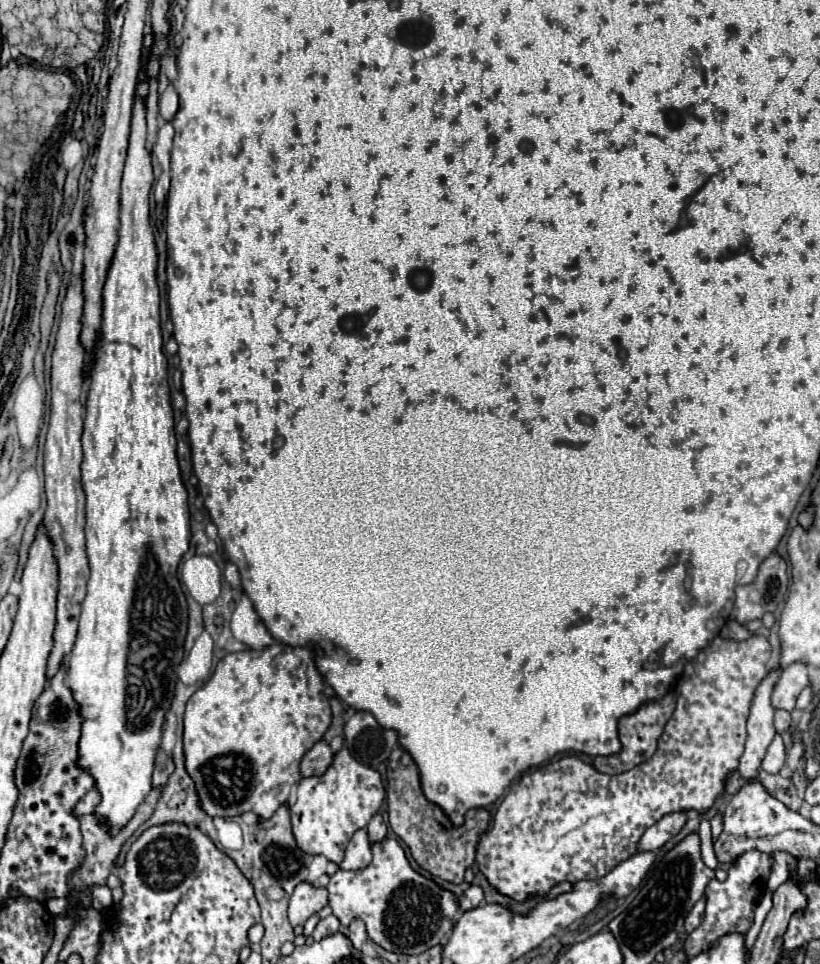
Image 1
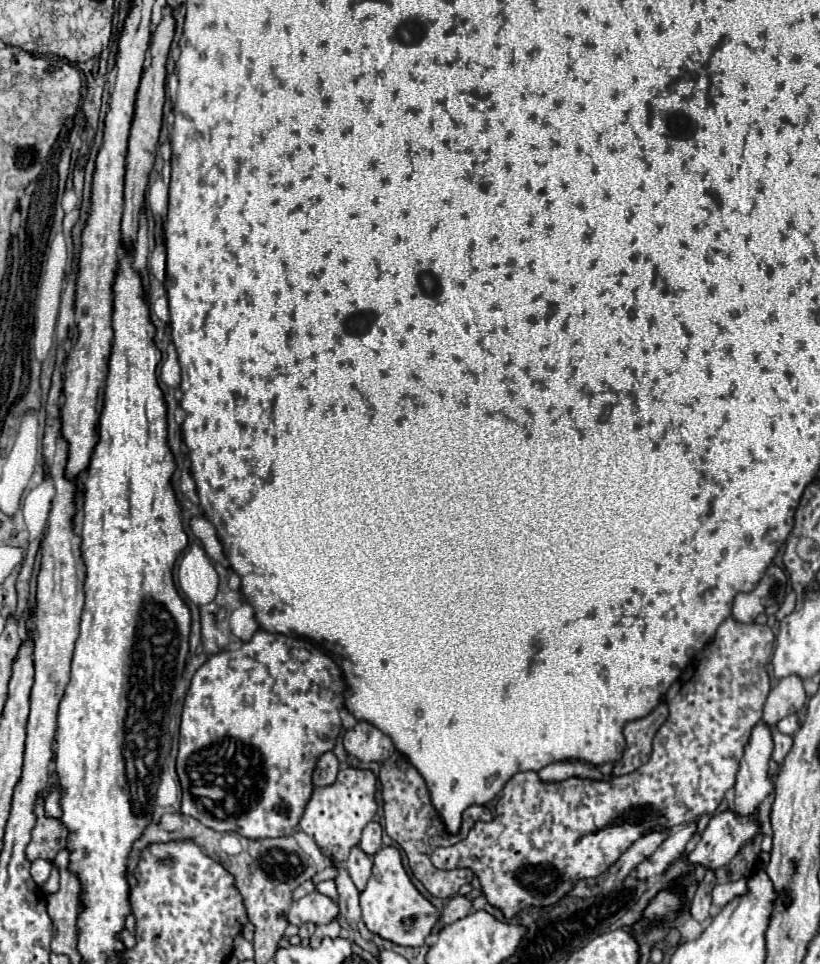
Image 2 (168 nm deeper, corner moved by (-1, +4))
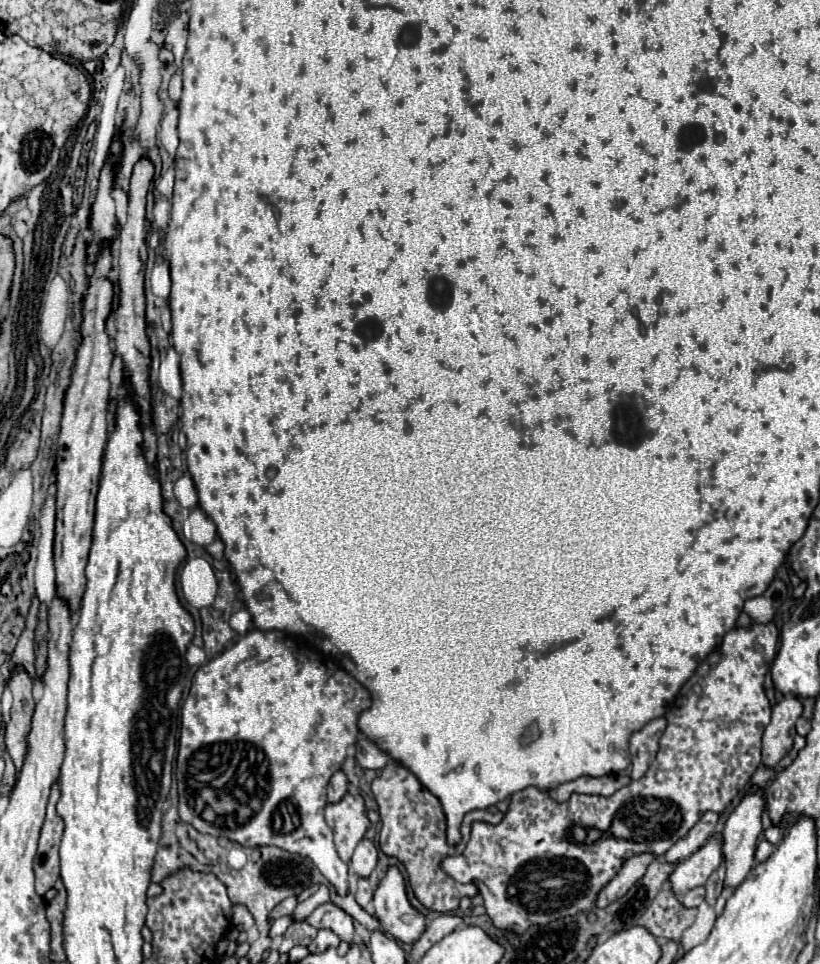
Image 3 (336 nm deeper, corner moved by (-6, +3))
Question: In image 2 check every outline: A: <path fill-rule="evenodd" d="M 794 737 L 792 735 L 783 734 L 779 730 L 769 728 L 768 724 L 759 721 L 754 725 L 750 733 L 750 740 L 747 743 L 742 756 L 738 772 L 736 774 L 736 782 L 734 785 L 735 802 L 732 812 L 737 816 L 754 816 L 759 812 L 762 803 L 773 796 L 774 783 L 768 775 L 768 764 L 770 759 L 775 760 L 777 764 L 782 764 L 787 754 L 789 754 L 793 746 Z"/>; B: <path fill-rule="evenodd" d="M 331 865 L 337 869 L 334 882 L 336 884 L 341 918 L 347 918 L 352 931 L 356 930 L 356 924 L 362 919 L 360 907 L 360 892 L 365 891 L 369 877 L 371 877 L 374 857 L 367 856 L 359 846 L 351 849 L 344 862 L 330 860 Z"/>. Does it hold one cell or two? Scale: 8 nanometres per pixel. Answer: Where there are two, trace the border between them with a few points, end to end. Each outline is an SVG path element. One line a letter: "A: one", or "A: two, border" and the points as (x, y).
A: two, border (772, 729), (773, 744), (772, 758)
B: two, border (344, 862), (345, 871), (359, 892)

